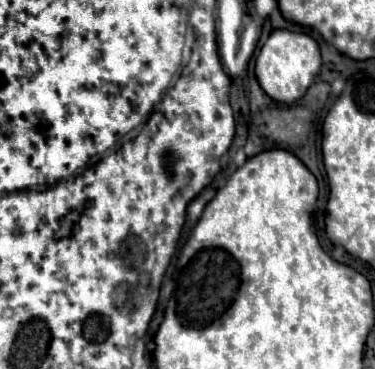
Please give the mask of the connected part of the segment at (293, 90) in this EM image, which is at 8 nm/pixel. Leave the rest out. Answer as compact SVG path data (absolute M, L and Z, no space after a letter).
M273 30L267 42L263 44L263 48L259 50L259 56L255 62L255 76L261 88L273 100L291 104L307 92L319 68L321 68L319 46L311 36L301 34L301 32L289 32L289 30Z

